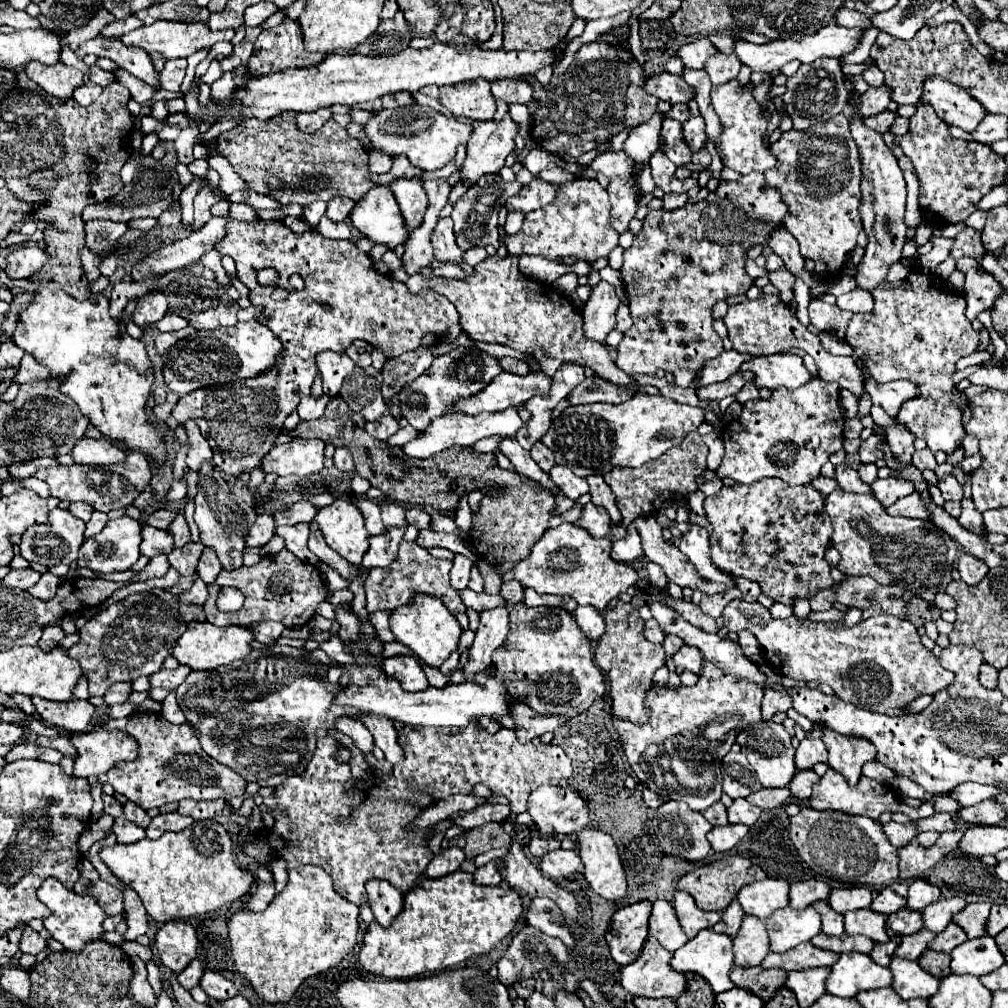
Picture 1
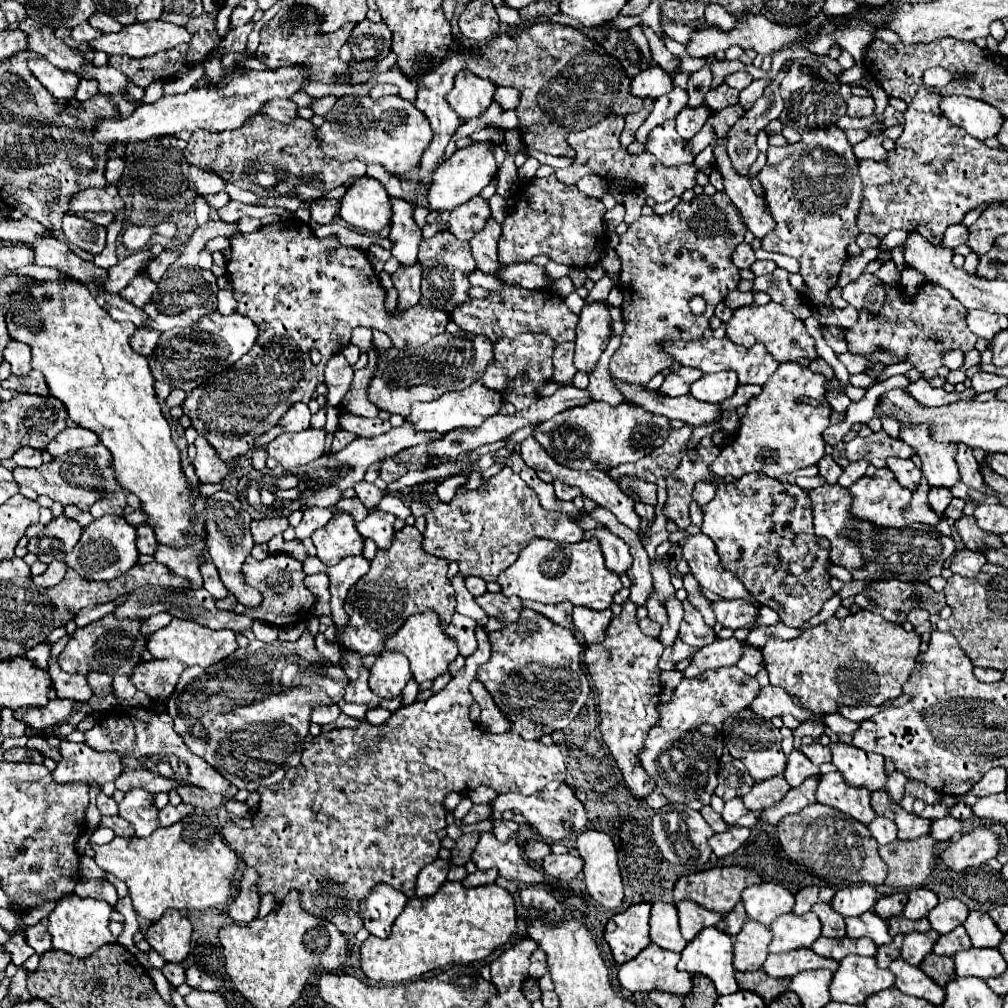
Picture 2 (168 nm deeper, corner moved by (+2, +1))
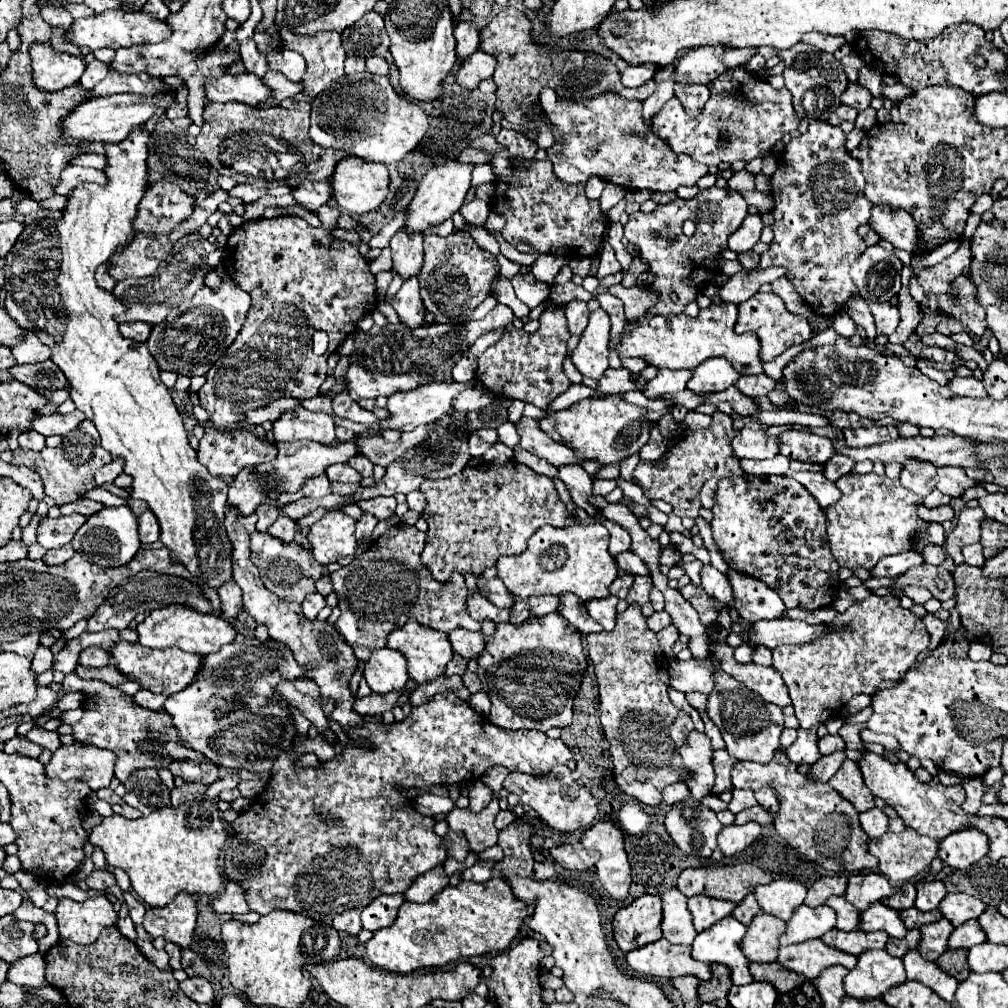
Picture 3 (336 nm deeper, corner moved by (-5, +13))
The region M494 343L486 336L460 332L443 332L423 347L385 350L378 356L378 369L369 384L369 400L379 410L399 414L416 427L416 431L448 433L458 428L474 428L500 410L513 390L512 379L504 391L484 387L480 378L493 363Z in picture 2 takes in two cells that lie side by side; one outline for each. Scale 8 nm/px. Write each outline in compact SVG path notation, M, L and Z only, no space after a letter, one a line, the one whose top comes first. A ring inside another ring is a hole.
M443 332L424 344L423 347L385 350L378 356L378 369L369 384L369 400L379 410L399 414L406 419L417 402L432 402L445 392L465 390L474 382L480 381L485 369L493 363L494 343L486 336L460 332Z
M512 379L508 380L507 388L504 391L495 391L493 388L484 387L480 381L474 382L465 390L457 392L445 392L432 402L417 402L413 404L412 410L405 419L416 427L416 431L438 431L448 433L458 428L474 428L484 423L500 410L505 403L507 395L513 390Z

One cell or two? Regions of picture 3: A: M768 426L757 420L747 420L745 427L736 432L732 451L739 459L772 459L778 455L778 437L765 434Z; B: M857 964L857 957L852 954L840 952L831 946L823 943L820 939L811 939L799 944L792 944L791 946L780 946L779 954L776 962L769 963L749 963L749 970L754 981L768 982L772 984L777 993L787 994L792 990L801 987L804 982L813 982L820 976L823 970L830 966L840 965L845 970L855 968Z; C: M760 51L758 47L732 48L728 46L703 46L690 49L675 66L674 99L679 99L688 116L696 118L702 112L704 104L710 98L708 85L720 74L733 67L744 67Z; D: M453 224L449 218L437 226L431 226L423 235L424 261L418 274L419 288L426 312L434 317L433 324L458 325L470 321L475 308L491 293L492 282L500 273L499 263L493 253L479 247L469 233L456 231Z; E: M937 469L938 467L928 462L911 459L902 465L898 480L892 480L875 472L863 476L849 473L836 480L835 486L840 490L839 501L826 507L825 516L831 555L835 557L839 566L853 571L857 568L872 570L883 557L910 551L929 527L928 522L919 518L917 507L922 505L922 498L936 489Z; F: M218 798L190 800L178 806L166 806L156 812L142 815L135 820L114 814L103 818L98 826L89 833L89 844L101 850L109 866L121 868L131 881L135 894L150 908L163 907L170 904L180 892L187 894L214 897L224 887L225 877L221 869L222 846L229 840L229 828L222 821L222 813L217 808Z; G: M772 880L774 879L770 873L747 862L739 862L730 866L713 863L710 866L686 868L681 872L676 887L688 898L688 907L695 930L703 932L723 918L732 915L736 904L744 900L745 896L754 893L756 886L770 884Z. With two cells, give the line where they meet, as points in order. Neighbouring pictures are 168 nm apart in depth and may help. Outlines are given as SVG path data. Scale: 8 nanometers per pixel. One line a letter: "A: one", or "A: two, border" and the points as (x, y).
A: one
B: two, border (777, 961), (783, 966), (800, 973), (806, 980)
C: two, border (676, 83), (692, 83), (707, 85)
D: two, border (455, 231), (442, 237), (434, 233), (426, 233)
E: two, border (898, 479), (909, 489), (921, 499)
F: one
G: two, border (688, 898), (693, 895), (703, 894), (728, 899), (735, 905)

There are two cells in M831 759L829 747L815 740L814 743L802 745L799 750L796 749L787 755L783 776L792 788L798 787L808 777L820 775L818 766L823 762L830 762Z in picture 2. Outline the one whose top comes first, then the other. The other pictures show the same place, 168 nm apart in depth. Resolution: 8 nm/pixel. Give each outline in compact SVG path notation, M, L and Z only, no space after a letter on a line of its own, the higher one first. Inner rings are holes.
M815 740L812 744L802 745L799 749L816 766L823 762L830 762L832 759L829 747L823 746L819 740Z
M796 749L787 755L787 763L785 764L783 776L792 788L800 786L808 777L816 775L820 775L818 766L812 764L812 762L800 752L800 749Z

